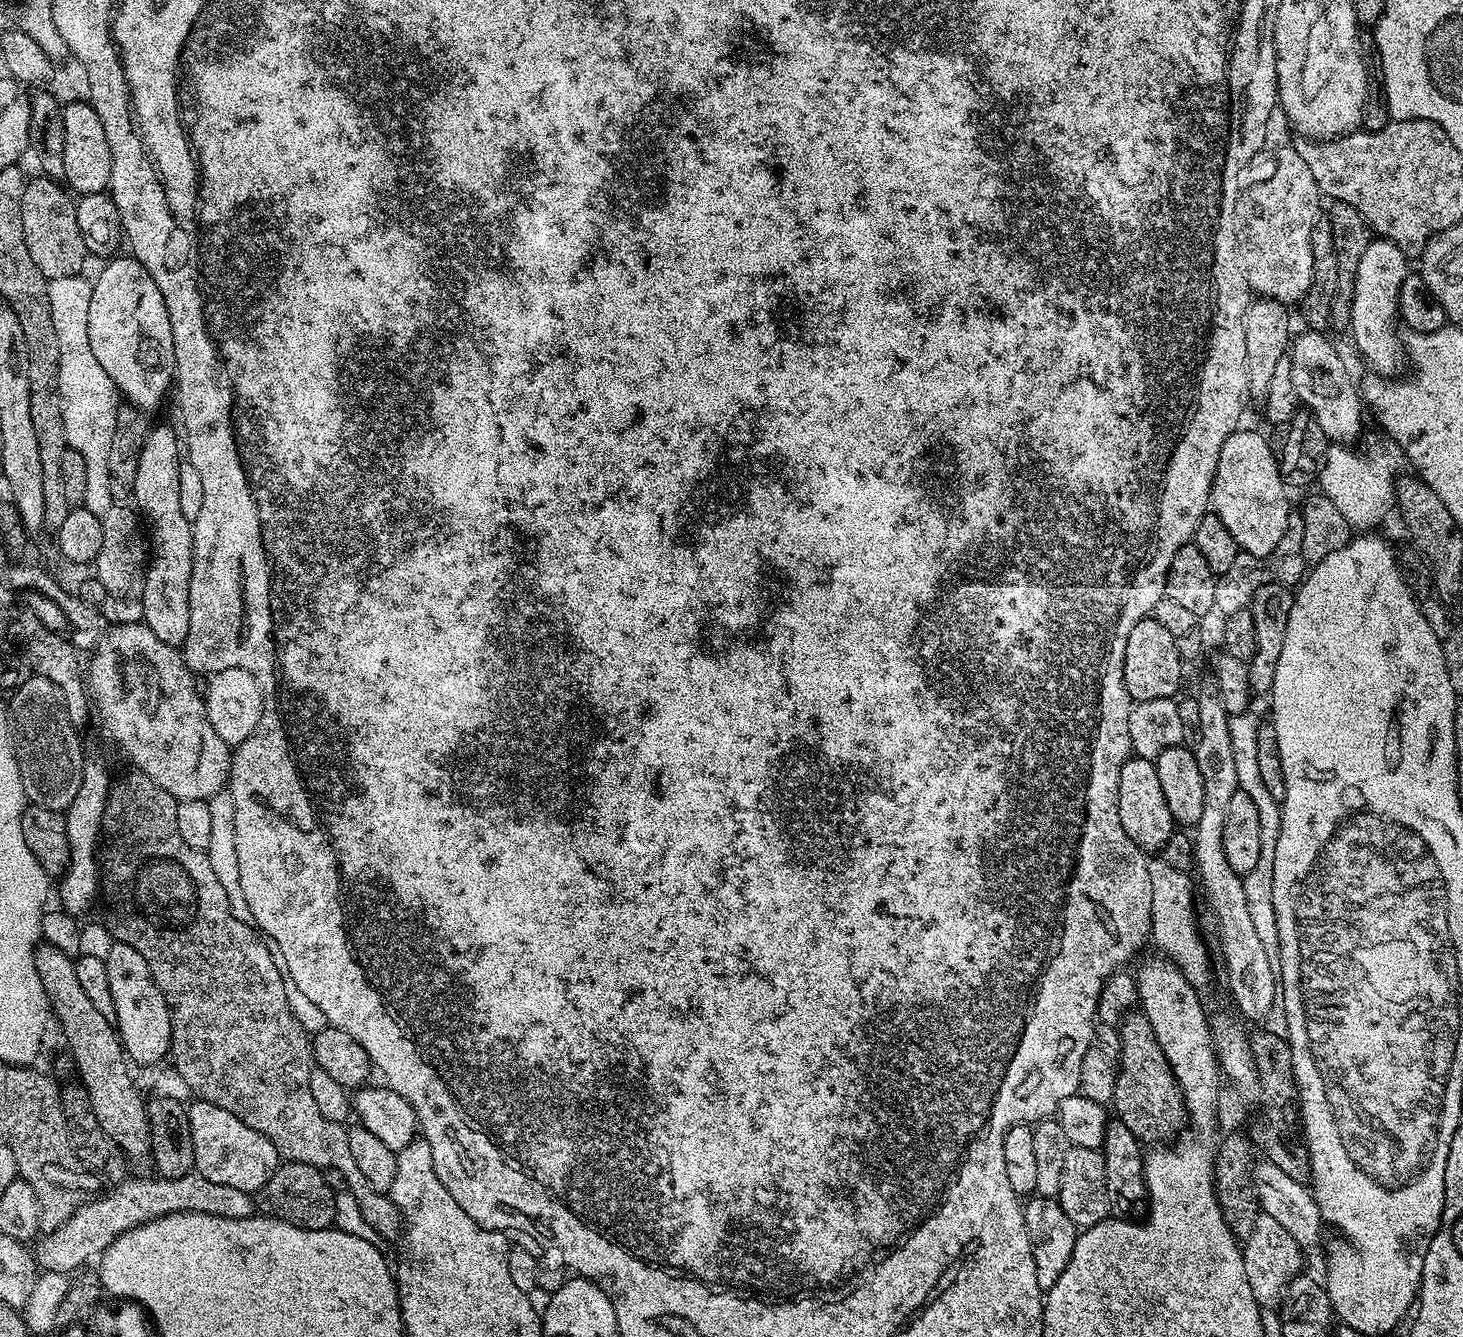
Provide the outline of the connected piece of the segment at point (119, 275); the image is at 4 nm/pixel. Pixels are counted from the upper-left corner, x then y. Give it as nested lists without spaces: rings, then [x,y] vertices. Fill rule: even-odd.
[[[120,254],[115,258],[109,259],[108,264],[96,276],[96,281],[90,284],[88,297],[90,298],[90,318],[86,322],[86,334],[90,338],[90,350],[94,350],[94,358],[98,358],[98,366],[102,366],[102,370],[106,370],[106,374],[110,374],[110,378],[116,383],[117,393],[127,403],[133,404],[145,414],[152,414],[152,411],[163,402],[169,399],[170,393],[174,388],[174,334],[170,334],[170,314],[166,314],[166,302],[162,302],[162,290],[158,290],[158,286],[154,282],[154,278],[150,278],[150,274],[146,270],[146,266],[142,266],[135,258],[128,254]]]

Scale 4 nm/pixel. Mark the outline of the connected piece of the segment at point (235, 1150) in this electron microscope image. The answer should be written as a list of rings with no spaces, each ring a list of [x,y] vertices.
[[[196,1098],[187,1105],[187,1110],[190,1138],[194,1140],[195,1171],[202,1178],[210,1178],[210,1182],[234,1186],[234,1190],[259,1192],[282,1163],[278,1150],[274,1150],[274,1142],[258,1134],[258,1130],[250,1130],[246,1122],[238,1122],[230,1110],[222,1110],[222,1106],[214,1106],[214,1102]]]

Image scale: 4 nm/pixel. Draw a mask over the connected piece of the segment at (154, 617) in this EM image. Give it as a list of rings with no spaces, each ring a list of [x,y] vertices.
[[[168,424],[149,427],[148,439],[142,446],[142,454],[138,458],[138,474],[130,485],[130,492],[136,499],[135,507],[139,515],[146,521],[146,532],[150,537],[150,559],[147,561],[145,574],[145,589],[143,591],[143,609],[145,611],[142,623],[166,646],[183,649],[186,634],[190,634],[190,574],[194,558],[194,538],[192,537],[193,521],[182,514],[180,496],[178,494],[178,474],[182,463],[182,448],[178,443],[178,432]]]

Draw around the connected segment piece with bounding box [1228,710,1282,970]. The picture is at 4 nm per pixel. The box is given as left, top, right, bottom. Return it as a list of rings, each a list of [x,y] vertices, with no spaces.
[[[1249,710],[1229,716],[1230,747],[1234,750],[1234,767],[1238,769],[1240,791],[1250,794],[1254,806],[1258,806],[1258,814],[1262,822],[1262,854],[1258,854],[1258,866],[1252,872],[1243,873],[1244,889],[1246,890],[1246,910],[1250,910],[1250,918],[1254,931],[1258,934],[1258,942],[1266,950],[1266,958],[1270,958],[1272,969],[1280,966],[1280,943],[1278,942],[1278,918],[1274,915],[1274,846],[1278,846],[1278,834],[1282,826],[1280,817],[1281,801],[1275,800],[1266,790],[1262,782],[1262,773],[1258,770],[1258,730],[1262,723],[1261,717]]]

